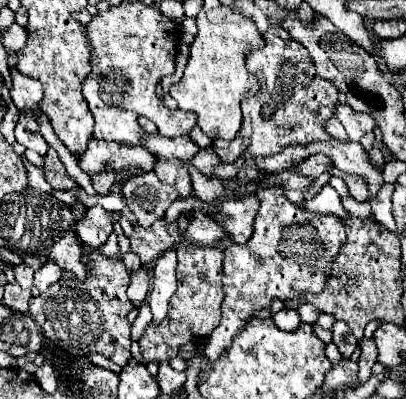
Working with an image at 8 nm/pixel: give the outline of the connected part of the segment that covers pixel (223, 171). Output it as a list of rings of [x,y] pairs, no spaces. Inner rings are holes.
[[[238,157],[234,163],[220,163],[218,167],[214,167],[212,175],[218,177],[220,181],[228,181],[228,179],[236,177],[236,173],[242,169],[242,165],[244,165],[244,159]]]

